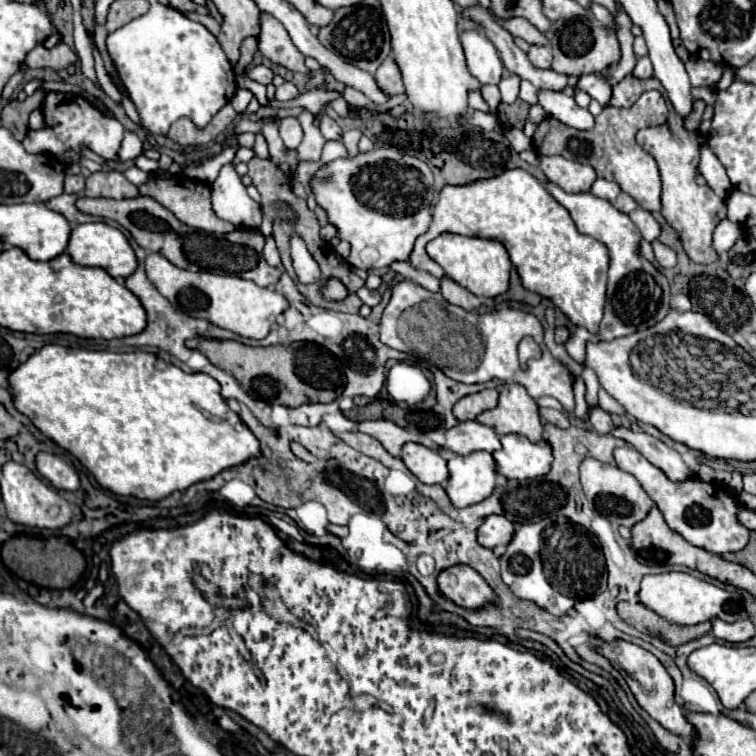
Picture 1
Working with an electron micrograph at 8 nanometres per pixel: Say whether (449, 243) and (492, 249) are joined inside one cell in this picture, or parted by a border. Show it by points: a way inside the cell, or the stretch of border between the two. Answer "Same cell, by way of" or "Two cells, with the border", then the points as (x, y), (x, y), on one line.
Same cell, by way of (471, 247)

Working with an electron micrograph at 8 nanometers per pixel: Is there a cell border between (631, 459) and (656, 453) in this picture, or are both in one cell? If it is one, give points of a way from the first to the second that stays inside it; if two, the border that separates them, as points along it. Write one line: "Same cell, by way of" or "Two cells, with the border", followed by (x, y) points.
Two cells, with the border (626, 444), (633, 446), (648, 462), (660, 468), (674, 482), (684, 481), (692, 474)

